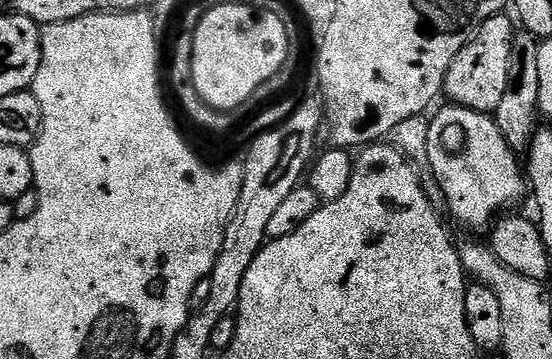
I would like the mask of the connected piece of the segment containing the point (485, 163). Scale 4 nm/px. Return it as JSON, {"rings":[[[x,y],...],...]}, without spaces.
{"rings":[[[447,105],[436,116],[431,116],[429,125],[427,169],[432,170],[431,178],[442,187],[448,202],[447,210],[464,227],[472,231],[491,228],[494,220],[501,213],[509,210],[508,203],[516,203],[526,195],[526,175],[522,163],[518,160],[517,152],[502,137],[495,118],[482,111],[471,111],[465,107]]]}

